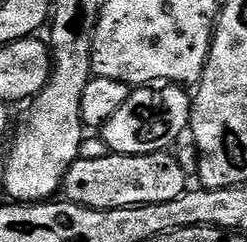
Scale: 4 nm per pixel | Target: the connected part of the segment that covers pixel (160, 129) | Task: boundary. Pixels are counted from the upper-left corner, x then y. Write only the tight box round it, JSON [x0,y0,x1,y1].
[101,83,192,156]

